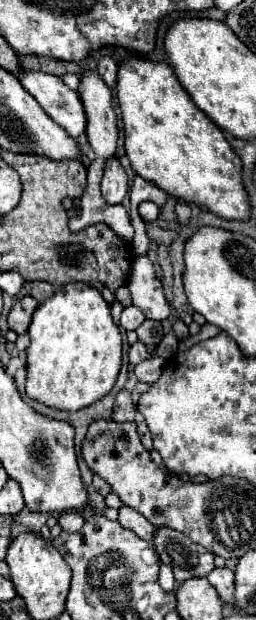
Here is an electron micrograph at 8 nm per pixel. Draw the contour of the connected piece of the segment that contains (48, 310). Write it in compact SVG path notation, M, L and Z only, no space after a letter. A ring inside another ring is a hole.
M84 282L68 284L38 304L32 316L26 392L58 410L80 410L108 394L122 364L122 336L102 294Z

